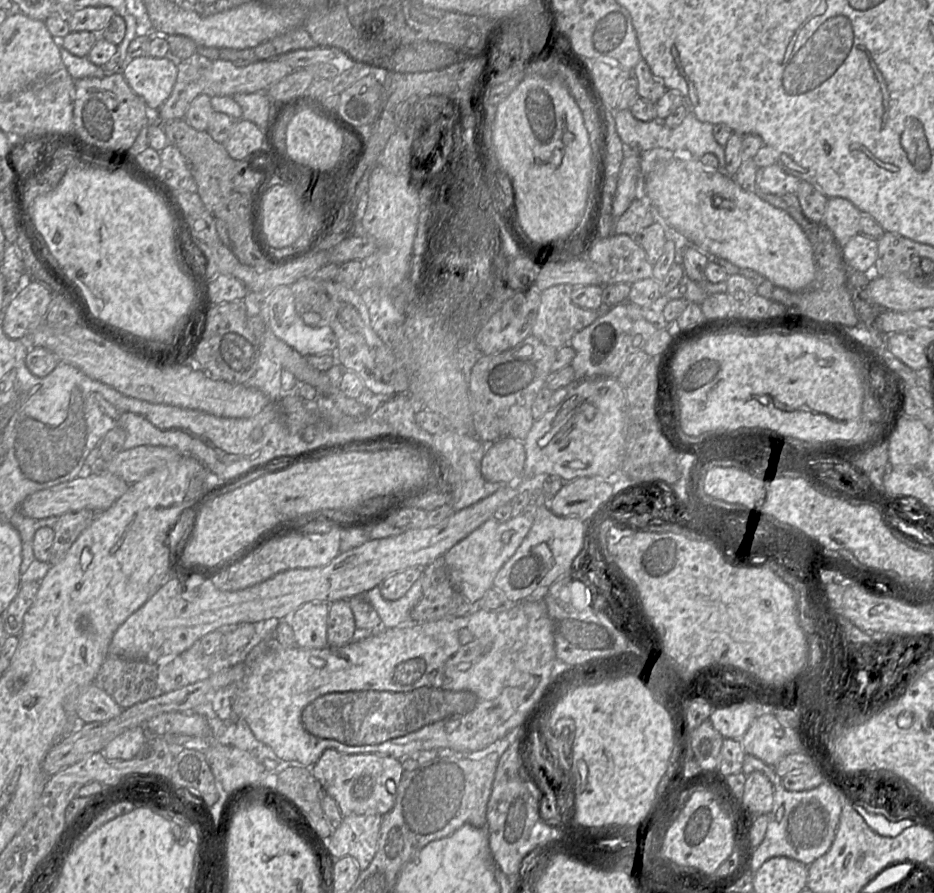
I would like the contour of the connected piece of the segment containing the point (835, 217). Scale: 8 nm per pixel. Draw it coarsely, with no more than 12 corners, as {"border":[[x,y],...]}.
{"border":[[827,200],[825,221],[843,243],[860,233],[862,211]]}

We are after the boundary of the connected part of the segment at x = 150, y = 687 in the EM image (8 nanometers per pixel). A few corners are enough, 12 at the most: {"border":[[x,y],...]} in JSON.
{"border":[[107,657],[94,684],[123,709],[154,697],[158,665]]}

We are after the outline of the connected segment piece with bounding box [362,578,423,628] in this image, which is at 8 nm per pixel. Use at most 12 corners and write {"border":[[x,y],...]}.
{"border":[[421,578],[401,598],[383,598],[379,586],[362,595],[383,628],[403,627],[422,597]]}

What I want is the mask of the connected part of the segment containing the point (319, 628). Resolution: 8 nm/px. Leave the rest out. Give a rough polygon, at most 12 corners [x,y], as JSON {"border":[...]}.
{"border":[[307,602],[290,617],[296,645],[327,643],[330,602]]}

